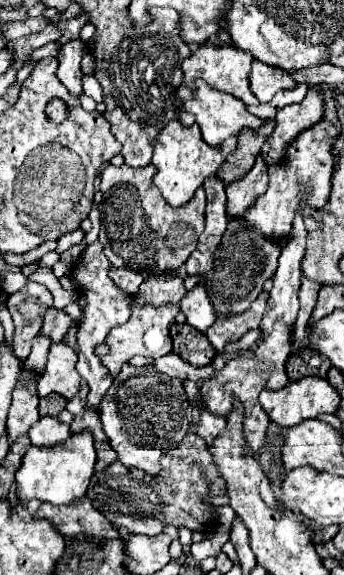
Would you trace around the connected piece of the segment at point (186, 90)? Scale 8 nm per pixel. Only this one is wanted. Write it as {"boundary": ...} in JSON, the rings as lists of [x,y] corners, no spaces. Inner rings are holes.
{"boundary":[[[195,81],[195,93],[185,83],[179,85],[179,89],[177,89],[177,119],[183,121],[185,119],[183,115],[187,115],[187,111],[191,111],[195,115],[195,123],[201,127],[203,141],[207,145],[215,145],[215,147],[221,145],[223,139],[227,139],[231,135],[239,135],[239,131],[243,127],[261,127],[263,125],[263,119],[249,113],[243,101],[239,101],[237,97],[231,97],[223,91],[209,89],[209,85],[205,81]]]}

